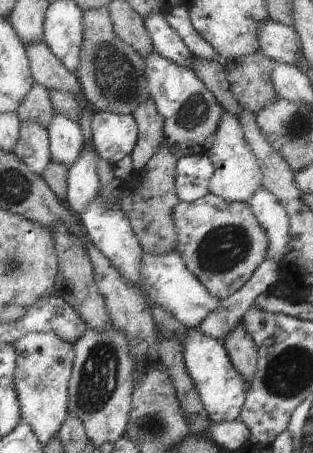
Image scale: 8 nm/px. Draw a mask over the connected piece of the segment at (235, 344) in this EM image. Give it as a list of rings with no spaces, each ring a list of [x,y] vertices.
[[[239,322],[223,342],[235,370],[244,378],[247,385],[250,384],[257,370],[258,352],[242,322]]]

